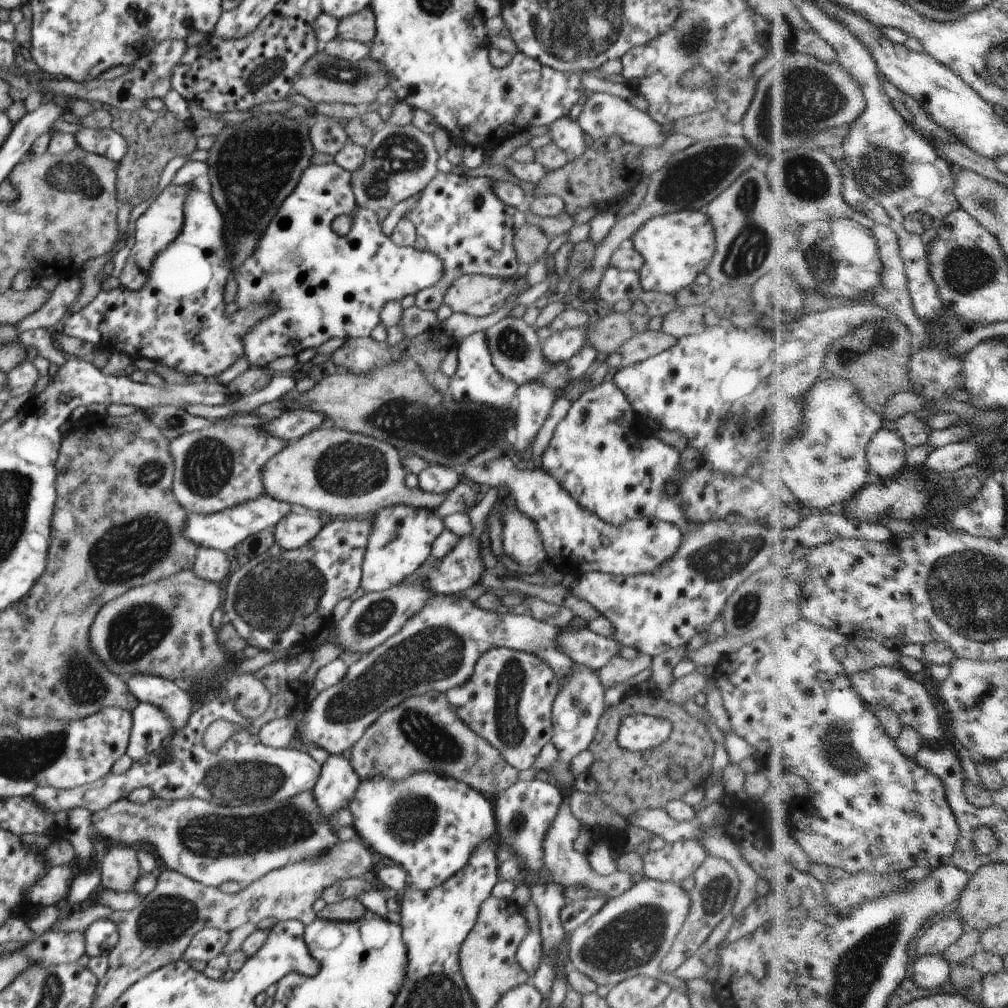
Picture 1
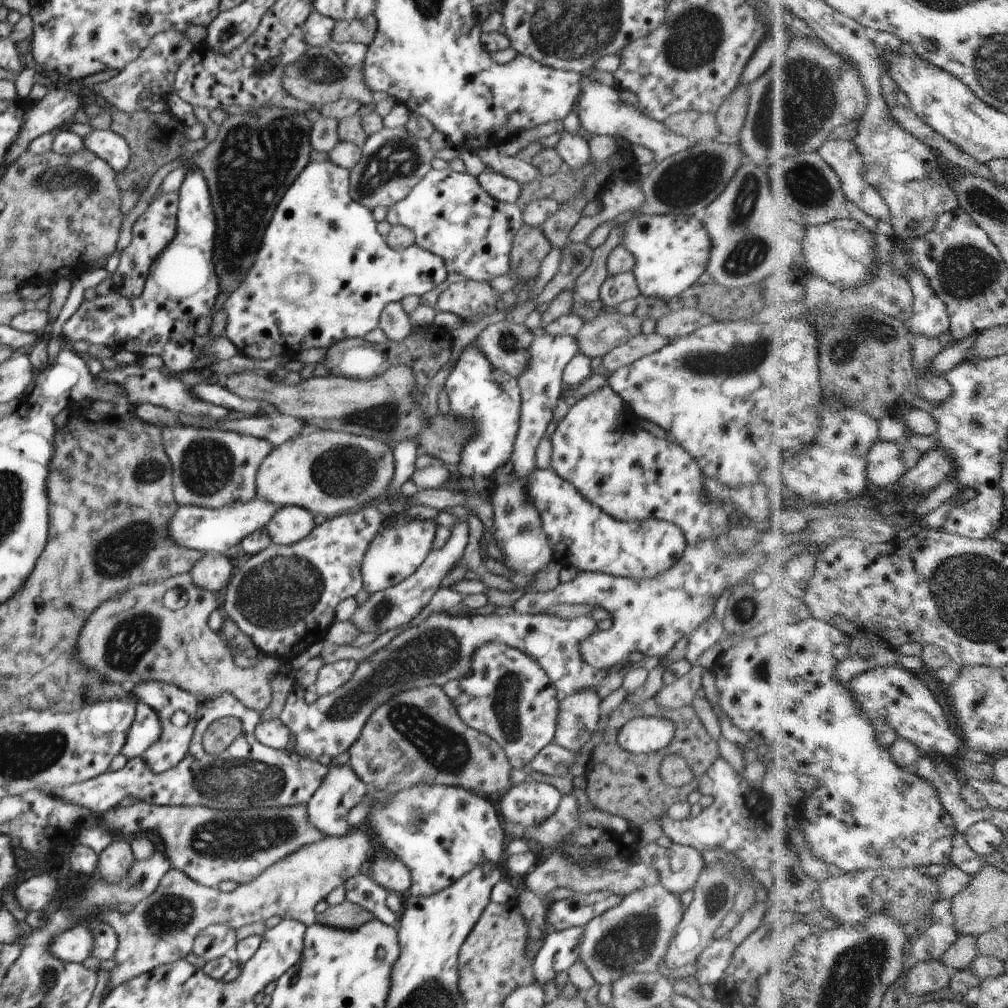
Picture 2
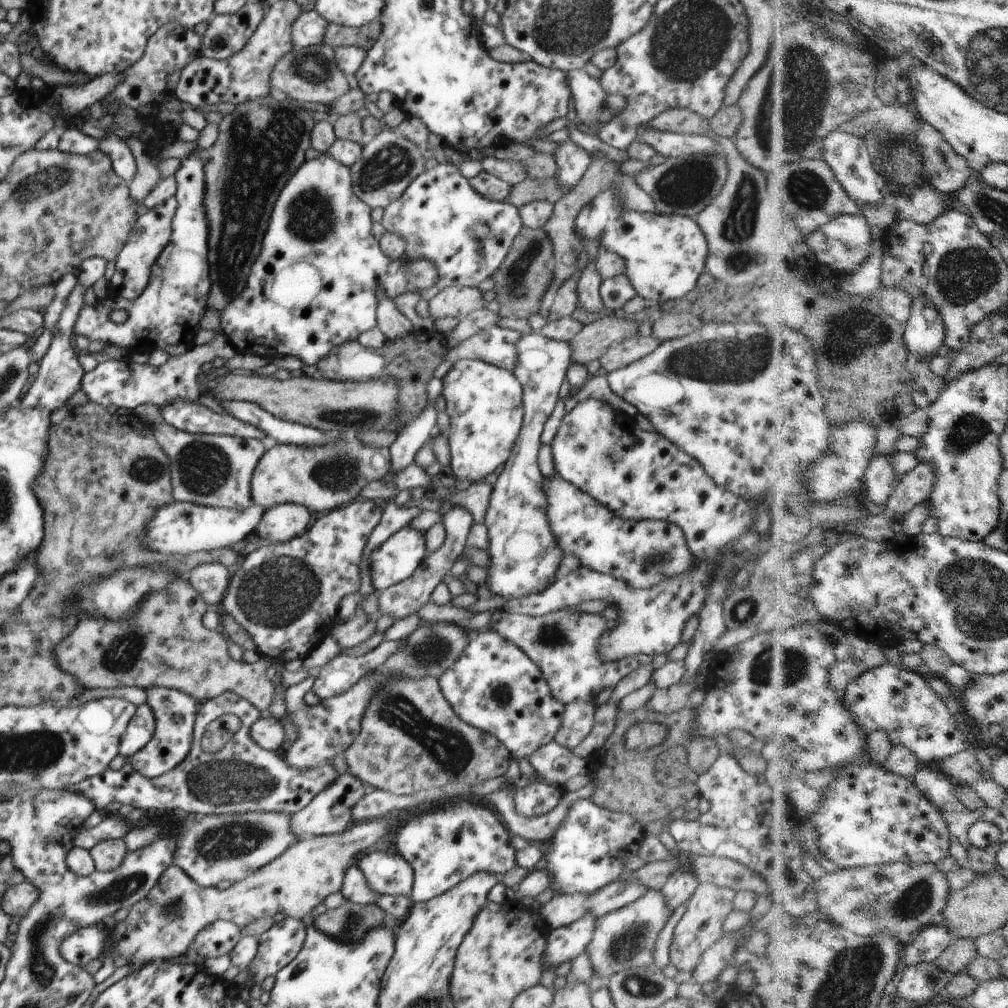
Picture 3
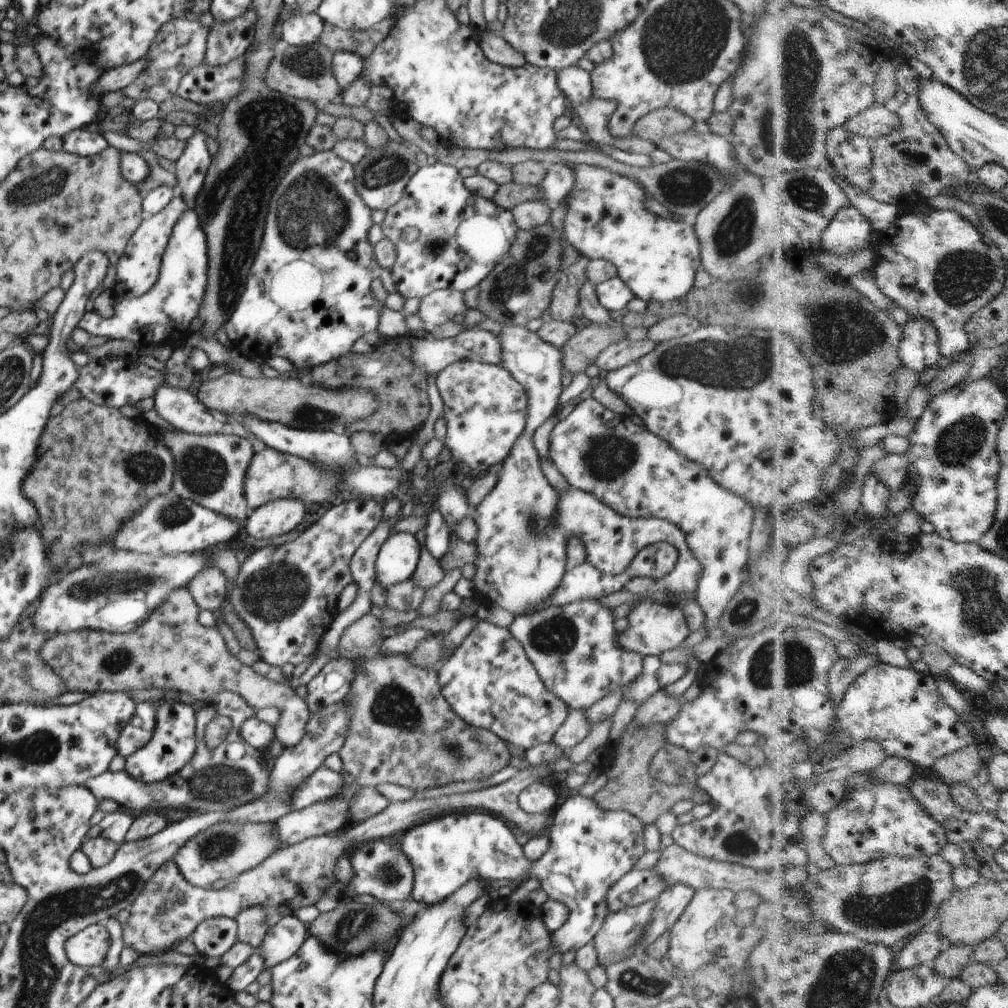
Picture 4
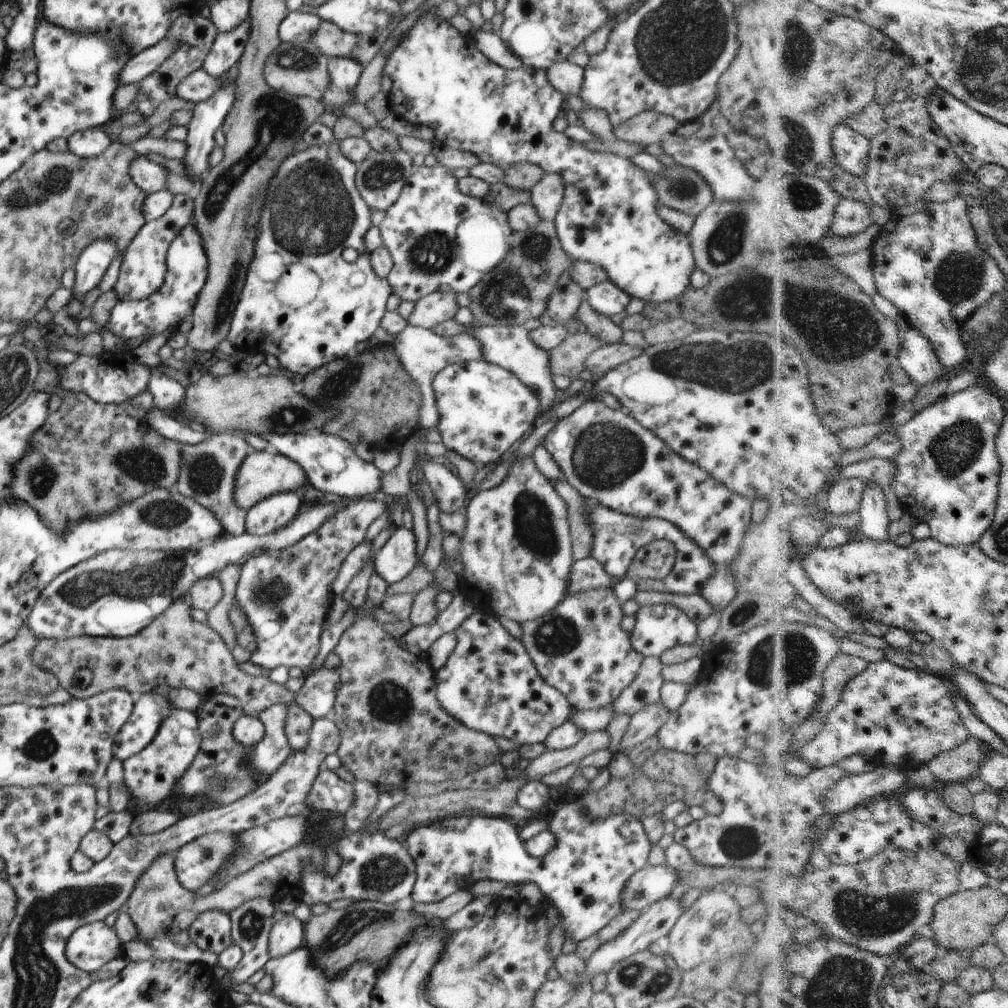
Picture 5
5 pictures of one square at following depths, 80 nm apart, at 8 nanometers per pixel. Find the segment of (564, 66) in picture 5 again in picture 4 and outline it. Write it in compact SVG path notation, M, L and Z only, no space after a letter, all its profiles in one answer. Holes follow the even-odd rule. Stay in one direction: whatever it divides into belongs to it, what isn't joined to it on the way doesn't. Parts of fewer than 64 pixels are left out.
M570 66L556 71L556 82L572 104L582 104L592 99L590 73L578 66Z

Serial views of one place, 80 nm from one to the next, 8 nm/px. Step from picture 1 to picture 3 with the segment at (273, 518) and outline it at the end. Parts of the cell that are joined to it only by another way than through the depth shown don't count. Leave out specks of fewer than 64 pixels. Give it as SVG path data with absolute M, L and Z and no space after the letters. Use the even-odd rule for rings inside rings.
M173 500L169 505L156 511L154 518L147 524L145 537L141 541L149 549L175 555L230 549L236 542L244 540L249 534L255 532L265 510L264 507L254 502L244 510L238 510Z

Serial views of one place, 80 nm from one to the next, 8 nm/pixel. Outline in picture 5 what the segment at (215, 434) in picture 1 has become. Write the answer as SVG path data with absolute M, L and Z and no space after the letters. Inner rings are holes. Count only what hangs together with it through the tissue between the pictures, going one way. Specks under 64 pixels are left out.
M236 433L209 434L200 444L182 444L182 464L180 476L174 489L183 496L194 498L198 504L208 508L218 522L223 525L225 536L241 536L245 532L245 517L247 511L238 508L234 502L234 480L240 464L248 454L248 444L243 436Z

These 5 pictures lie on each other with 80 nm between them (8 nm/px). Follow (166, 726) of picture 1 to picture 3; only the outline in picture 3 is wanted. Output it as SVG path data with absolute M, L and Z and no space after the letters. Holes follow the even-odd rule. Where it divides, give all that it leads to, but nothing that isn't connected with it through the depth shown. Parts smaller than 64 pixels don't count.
M144 703L137 706L135 715L126 727L119 744L119 754L130 760L151 741L155 733L155 716L153 710Z

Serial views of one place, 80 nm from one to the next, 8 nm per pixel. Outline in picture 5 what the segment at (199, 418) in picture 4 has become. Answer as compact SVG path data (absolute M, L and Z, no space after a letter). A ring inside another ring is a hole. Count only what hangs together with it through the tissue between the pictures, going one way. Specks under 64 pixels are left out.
M162 366L150 367L150 378L148 378L147 391L149 391L150 394L152 394L153 402L156 404L156 407L159 410L162 410L164 413L174 412L174 410L176 410L176 408L178 408L178 406L180 406L180 404L184 402L184 394L186 394L186 389L184 389L182 385L178 381L176 381L173 377L167 375L161 370L158 370L157 367Z

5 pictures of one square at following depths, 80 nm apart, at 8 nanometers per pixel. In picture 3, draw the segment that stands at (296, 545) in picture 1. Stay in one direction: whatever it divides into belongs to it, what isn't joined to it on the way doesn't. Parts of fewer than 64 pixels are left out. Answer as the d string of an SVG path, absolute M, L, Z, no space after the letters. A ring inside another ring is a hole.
M282 503L266 509L256 534L260 539L283 543L307 532L310 510L296 503Z

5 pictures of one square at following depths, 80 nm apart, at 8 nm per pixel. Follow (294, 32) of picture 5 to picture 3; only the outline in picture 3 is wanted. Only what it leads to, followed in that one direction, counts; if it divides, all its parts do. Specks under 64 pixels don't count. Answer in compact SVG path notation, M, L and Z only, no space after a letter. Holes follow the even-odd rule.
M314 8L304 11L292 27L292 40L297 50L323 43L330 23Z

